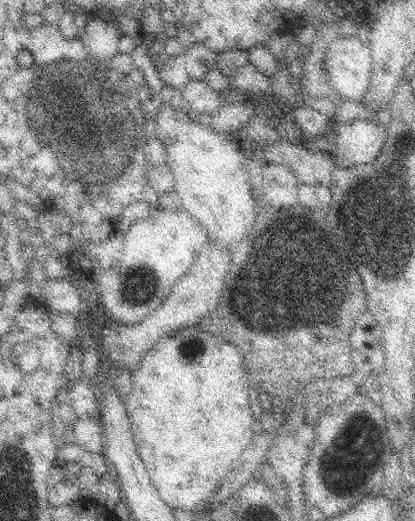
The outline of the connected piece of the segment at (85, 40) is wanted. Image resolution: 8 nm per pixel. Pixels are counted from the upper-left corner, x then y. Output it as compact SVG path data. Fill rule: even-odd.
M88 18L84 32L79 33L78 40L85 46L94 59L100 64L112 63L112 60L119 54L118 42L120 42L121 31L112 23L102 21L100 18Z

